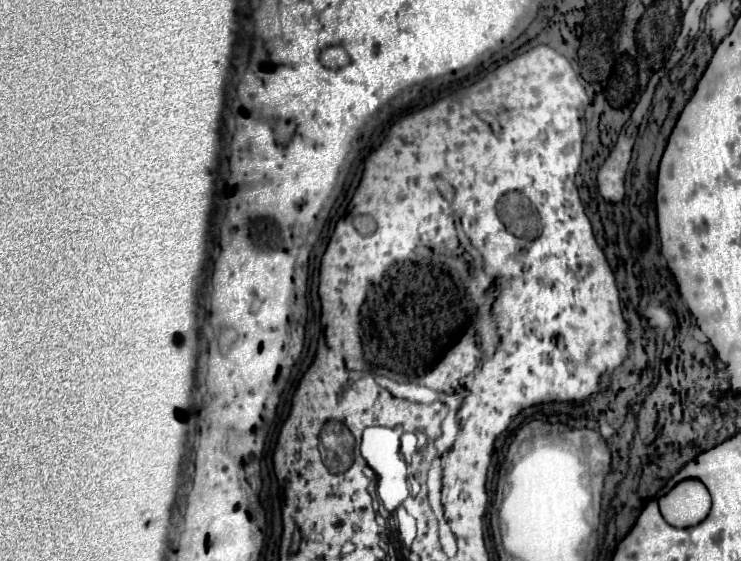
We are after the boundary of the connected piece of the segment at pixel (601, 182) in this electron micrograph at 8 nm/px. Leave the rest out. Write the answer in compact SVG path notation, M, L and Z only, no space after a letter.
M628 125L626 131L620 133L616 147L610 151L608 159L598 171L598 191L606 201L622 201L624 197L624 175L628 169L632 145L636 139L636 125Z

